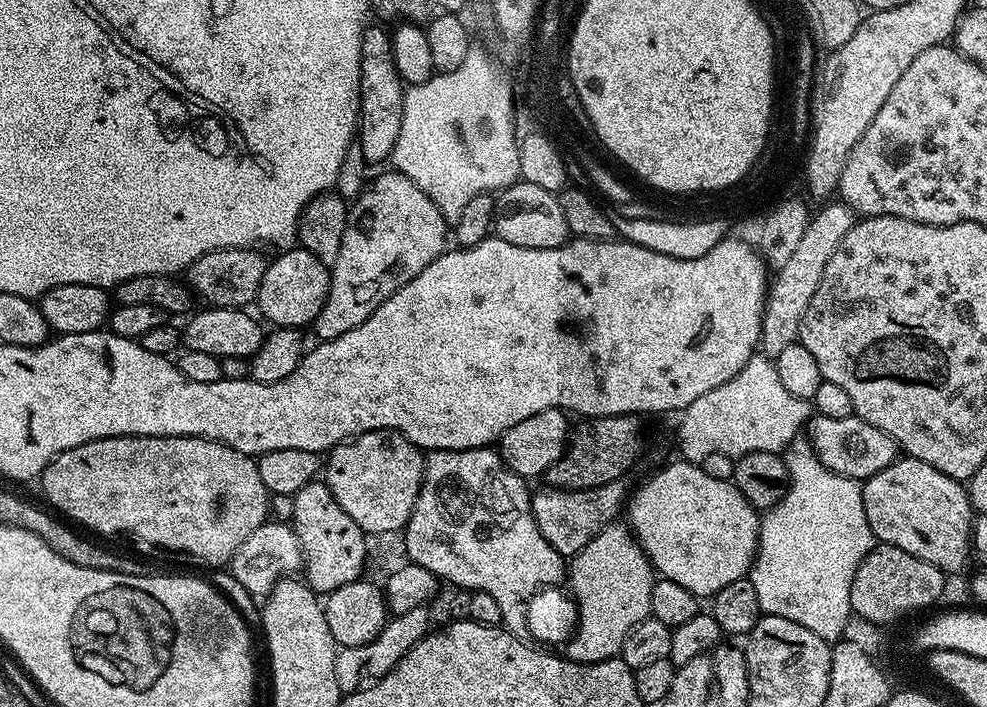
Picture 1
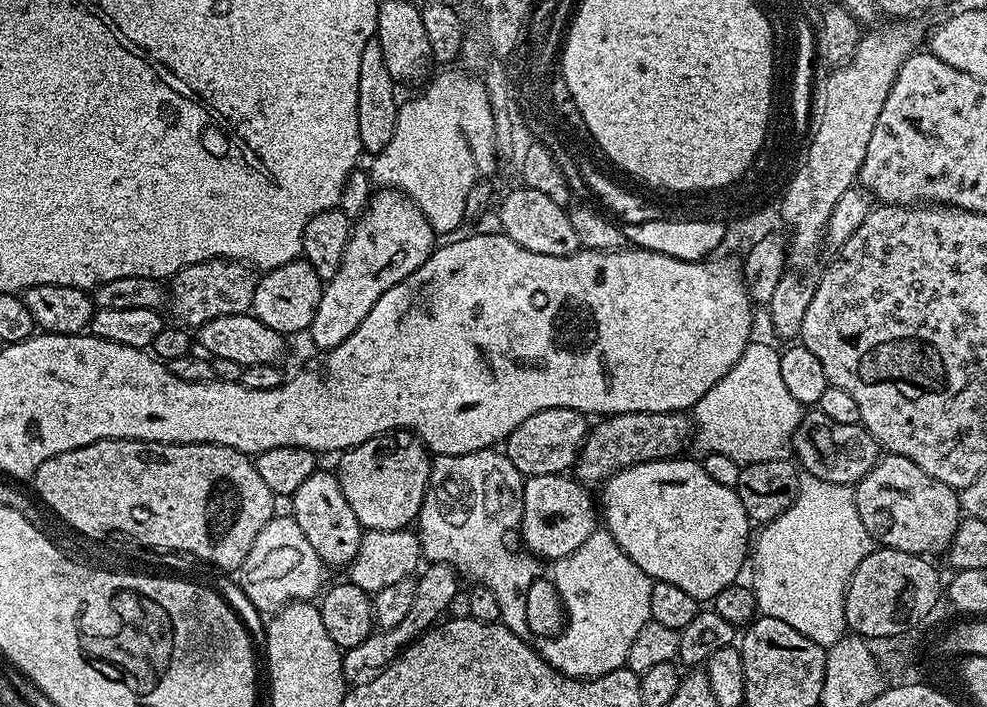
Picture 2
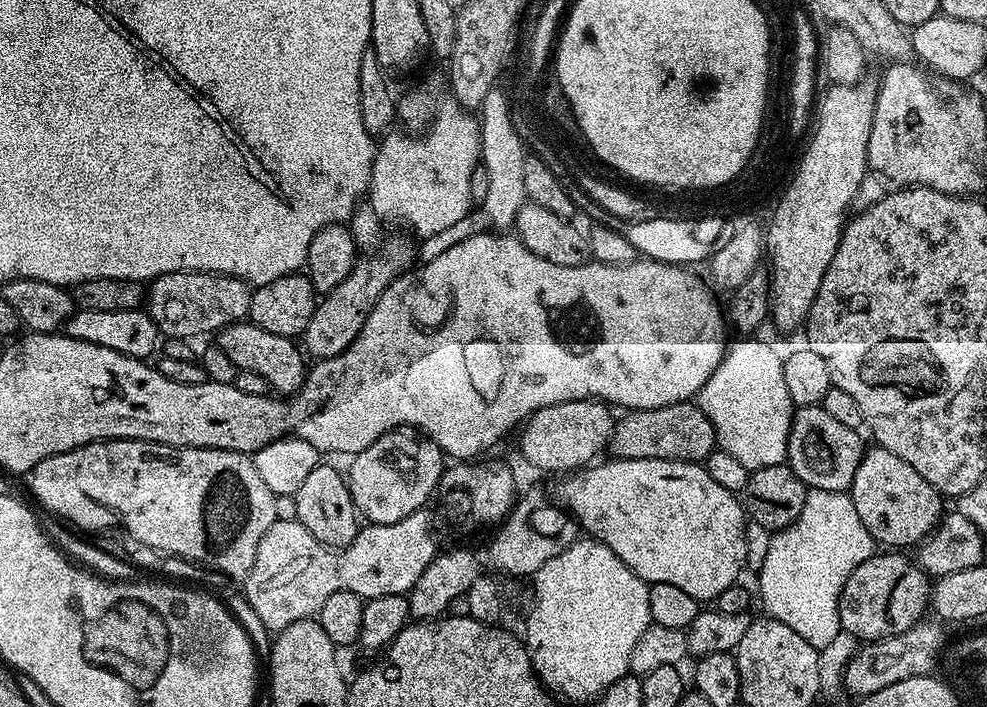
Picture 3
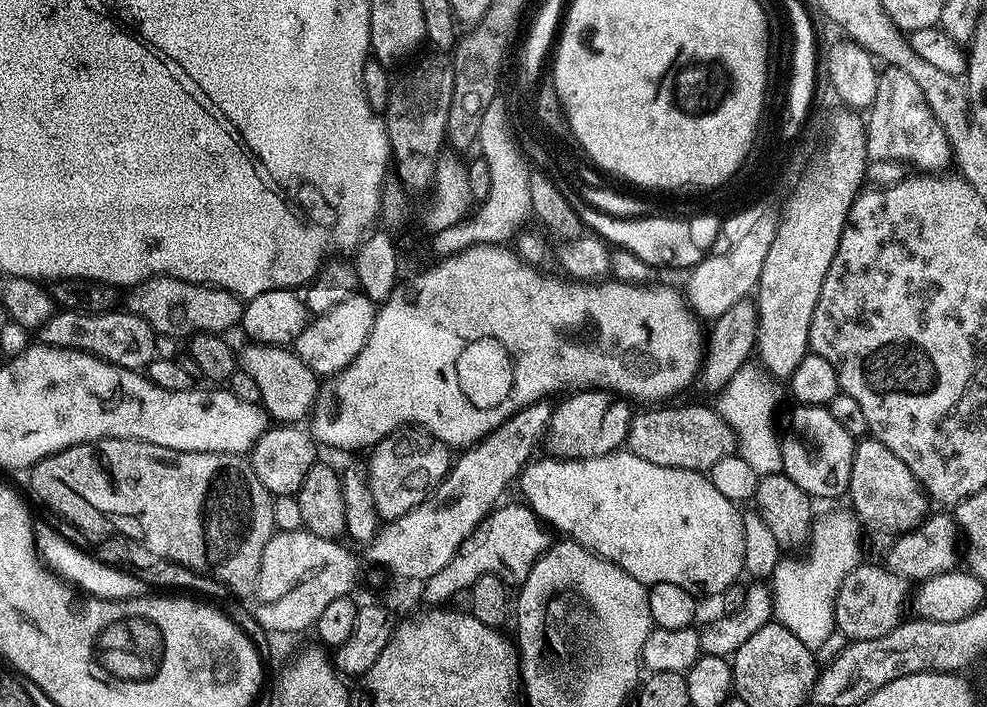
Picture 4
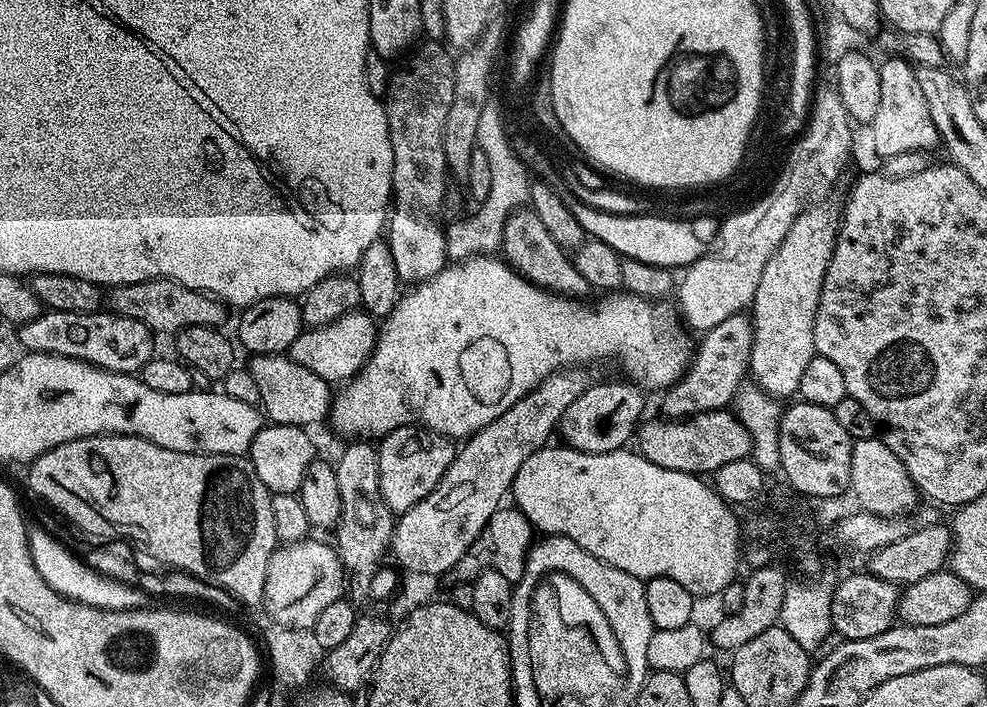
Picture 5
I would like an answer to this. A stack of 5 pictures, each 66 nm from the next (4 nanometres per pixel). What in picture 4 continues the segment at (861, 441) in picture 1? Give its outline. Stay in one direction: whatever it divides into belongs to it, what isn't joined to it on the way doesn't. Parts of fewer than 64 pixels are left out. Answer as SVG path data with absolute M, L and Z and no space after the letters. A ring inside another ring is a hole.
M796 406L793 409L788 429L783 429L780 441L783 472L790 482L802 486L808 496L821 496L824 500L843 497L850 486L850 470L857 441L846 434L846 429L828 413L827 407Z

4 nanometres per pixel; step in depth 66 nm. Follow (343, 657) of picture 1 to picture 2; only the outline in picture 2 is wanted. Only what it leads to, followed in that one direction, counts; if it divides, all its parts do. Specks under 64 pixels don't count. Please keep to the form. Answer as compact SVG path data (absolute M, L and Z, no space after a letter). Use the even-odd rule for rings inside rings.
M429 563L427 567L419 573L416 580L416 597L414 603L410 605L410 611L407 612L406 618L402 618L402 622L398 622L398 626L393 628L373 631L372 635L366 638L366 642L358 642L358 646L347 649L343 653L342 670L345 681L349 685L374 682L374 678L378 678L378 674L382 674L382 670L391 660L395 660L417 636L427 632L445 615L454 594L462 588L461 577L449 564Z

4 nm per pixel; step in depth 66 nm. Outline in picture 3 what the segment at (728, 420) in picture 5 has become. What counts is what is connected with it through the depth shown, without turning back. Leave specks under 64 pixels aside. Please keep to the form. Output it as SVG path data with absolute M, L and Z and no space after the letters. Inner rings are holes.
M696 402L661 408L638 408L623 413L612 431L610 452L617 460L690 460L703 462L717 447L715 426Z

